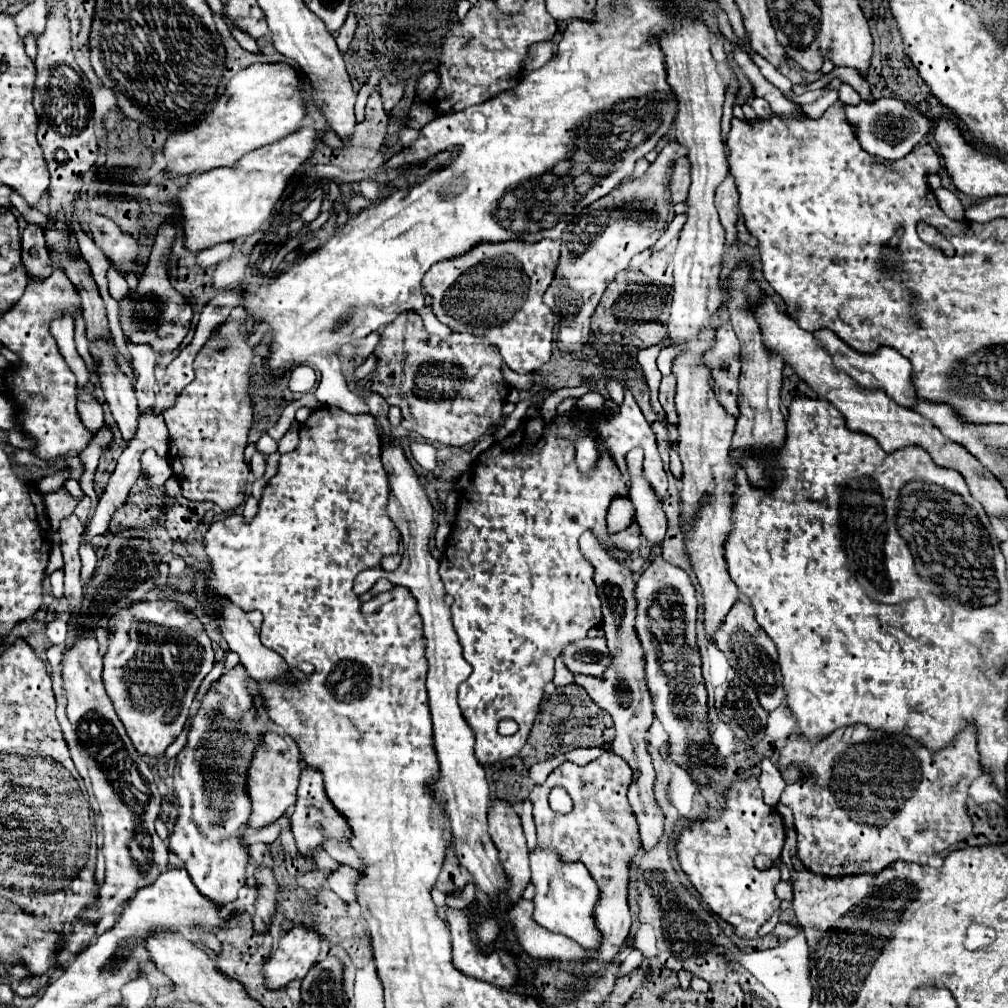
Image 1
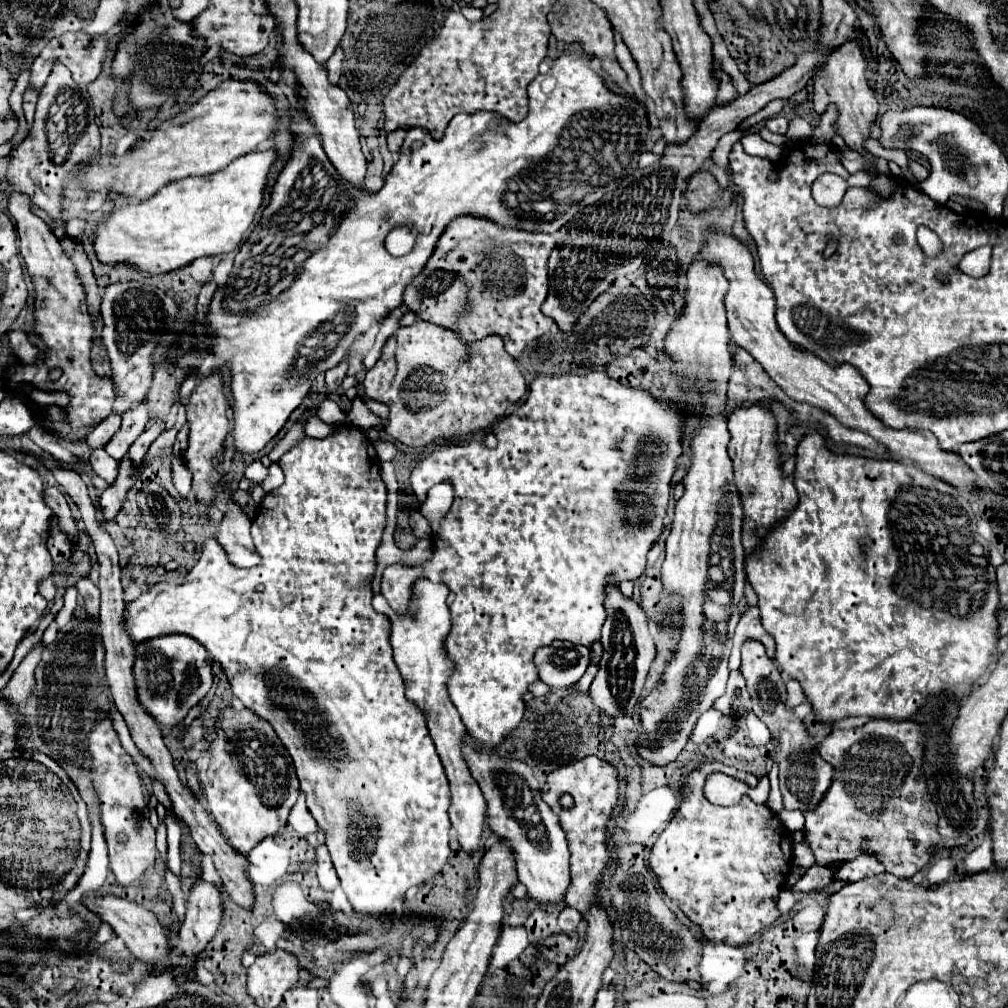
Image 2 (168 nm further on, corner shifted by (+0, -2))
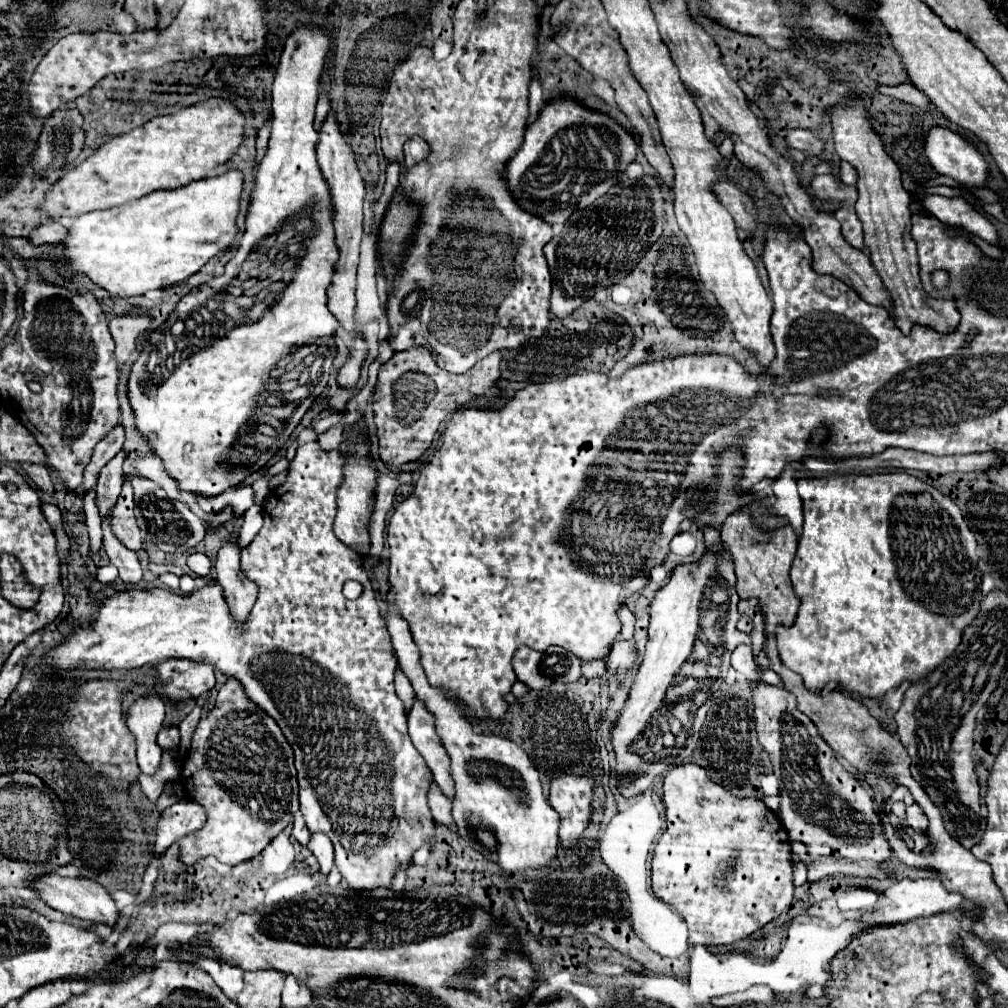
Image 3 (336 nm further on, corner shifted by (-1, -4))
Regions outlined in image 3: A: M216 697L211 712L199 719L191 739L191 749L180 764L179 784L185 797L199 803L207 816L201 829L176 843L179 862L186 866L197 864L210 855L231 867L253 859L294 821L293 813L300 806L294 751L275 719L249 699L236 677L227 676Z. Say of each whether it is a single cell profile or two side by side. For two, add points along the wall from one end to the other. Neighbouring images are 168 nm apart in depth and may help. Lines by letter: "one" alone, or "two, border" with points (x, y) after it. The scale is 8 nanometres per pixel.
A: one

